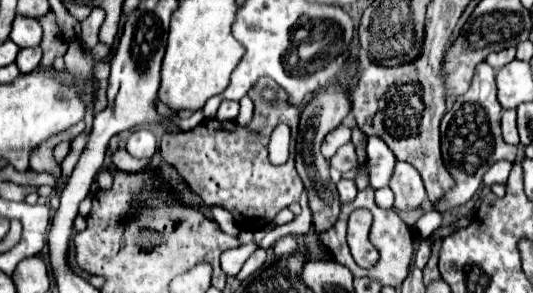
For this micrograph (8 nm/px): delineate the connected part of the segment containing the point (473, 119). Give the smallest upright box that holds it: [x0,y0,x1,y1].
[436,62,516,210]

